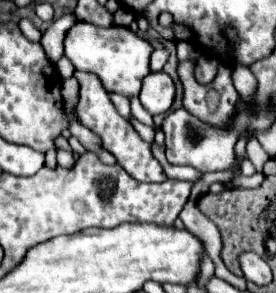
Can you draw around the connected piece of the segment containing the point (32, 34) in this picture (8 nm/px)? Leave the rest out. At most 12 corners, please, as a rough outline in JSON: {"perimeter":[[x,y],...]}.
{"perimeter":[[20,20],[22,34],[30,42],[40,42],[42,34],[30,20]]}

